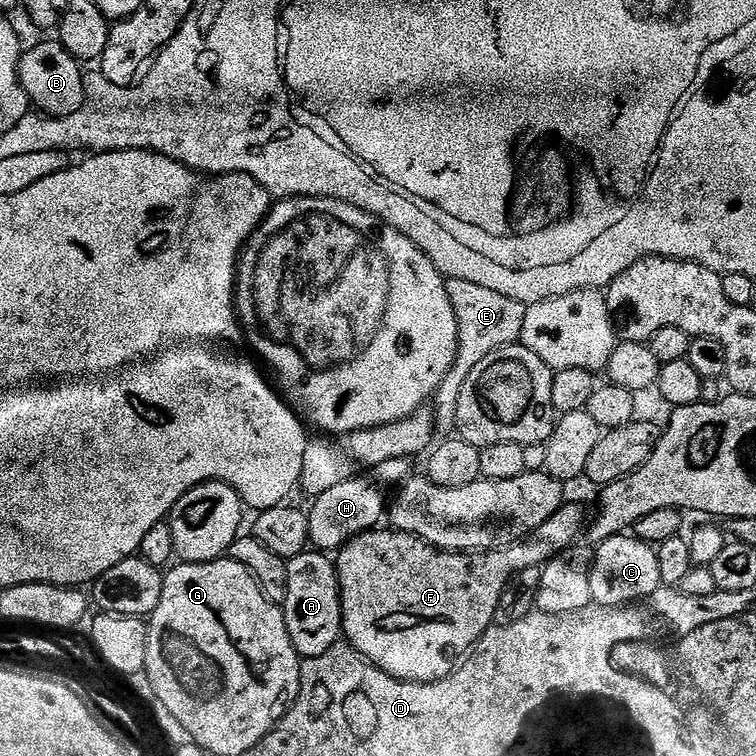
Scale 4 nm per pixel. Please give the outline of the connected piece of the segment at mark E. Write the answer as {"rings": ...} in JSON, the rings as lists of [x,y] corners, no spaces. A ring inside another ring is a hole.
{"rings":[[[447,279],[445,284],[451,305],[454,306],[455,317],[458,318],[459,342],[455,362],[451,370],[444,375],[444,380],[432,399],[435,431],[442,436],[451,435],[455,431],[458,397],[470,371],[494,350],[517,343],[521,339],[527,310],[527,305],[517,299],[508,298],[465,279]]]}

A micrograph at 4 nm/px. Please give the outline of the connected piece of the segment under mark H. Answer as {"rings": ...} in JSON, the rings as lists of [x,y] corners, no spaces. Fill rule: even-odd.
{"rings":[[[406,456],[390,458],[348,481],[339,482],[338,486],[333,486],[326,493],[315,497],[311,501],[312,508],[307,509],[311,547],[325,554],[332,554],[351,542],[354,537],[373,531],[383,516],[385,519],[390,493],[399,489],[400,485],[413,475],[411,463],[413,461]]]}

